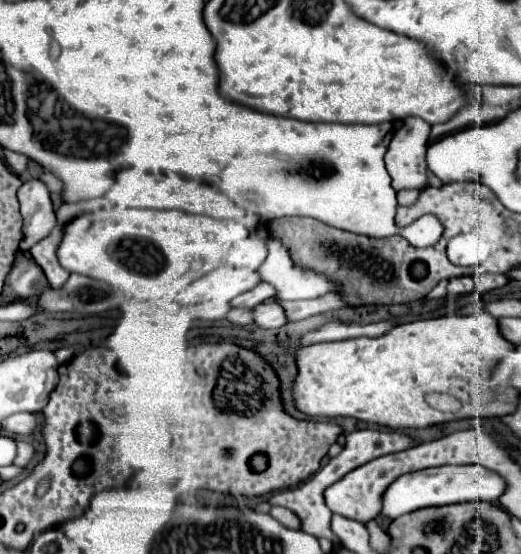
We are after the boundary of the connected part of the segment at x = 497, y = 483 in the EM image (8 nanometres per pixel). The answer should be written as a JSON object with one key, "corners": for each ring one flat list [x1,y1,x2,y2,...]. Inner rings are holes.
{"corners":[[477,464,469,466,437,466,427,470,409,472,397,478,383,496,383,514,389,518,399,518,401,514,425,508,425,506,445,506,457,502,473,502,473,500,487,500,497,502,501,492,505,492,505,480,487,468]]}

